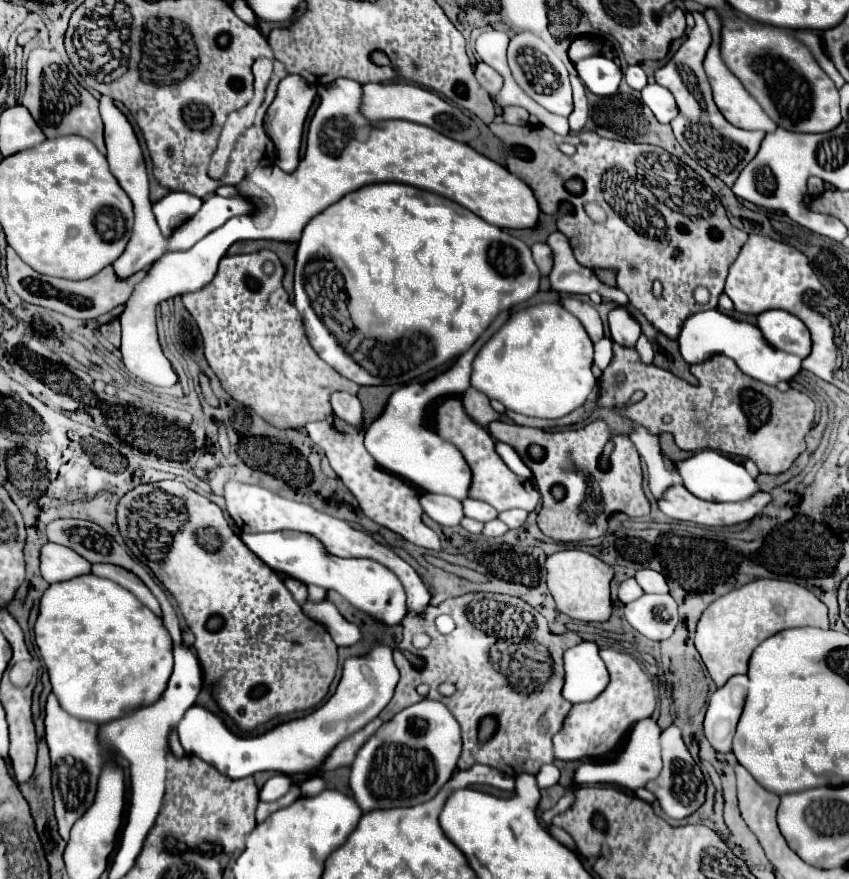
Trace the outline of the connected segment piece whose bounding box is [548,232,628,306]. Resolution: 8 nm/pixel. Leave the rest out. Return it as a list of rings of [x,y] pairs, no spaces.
[[[552,232],[548,236],[548,246],[558,256],[558,266],[554,266],[552,272],[550,272],[552,290],[566,292],[566,294],[592,294],[592,292],[598,292],[604,300],[616,302],[620,306],[624,306],[628,302],[628,296],[624,292],[600,282],[598,276],[590,268],[580,266],[574,260],[568,238],[562,232]]]

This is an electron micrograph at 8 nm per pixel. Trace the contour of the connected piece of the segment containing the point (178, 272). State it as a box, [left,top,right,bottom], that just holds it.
[120,264,216,386]

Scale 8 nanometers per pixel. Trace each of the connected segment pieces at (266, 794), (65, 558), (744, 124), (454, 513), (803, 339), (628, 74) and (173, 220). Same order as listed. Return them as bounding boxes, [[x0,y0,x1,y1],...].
[[260,774,292,802],[40,542,90,584],[704,10,776,132],[420,494,464,526],[758,310,810,358],[624,66,646,90],[152,192,200,236]]

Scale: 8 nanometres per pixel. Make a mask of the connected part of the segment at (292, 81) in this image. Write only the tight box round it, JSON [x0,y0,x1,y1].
[264,76,316,172]

